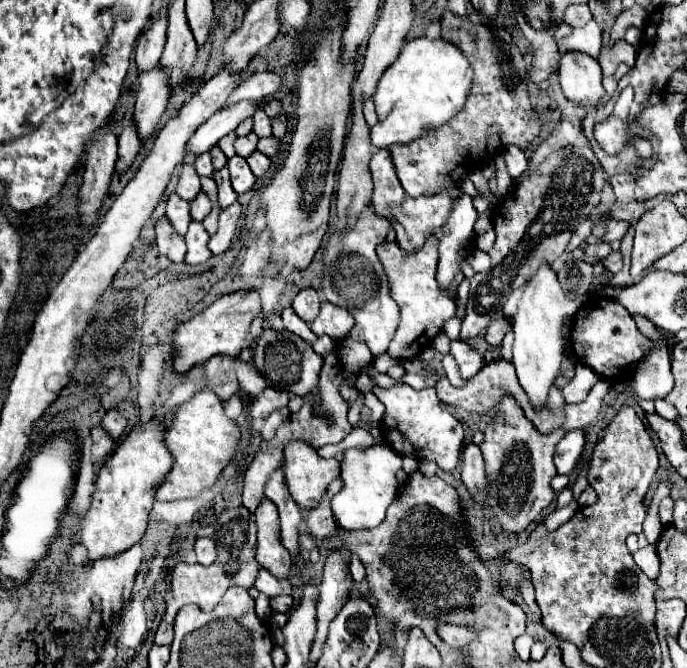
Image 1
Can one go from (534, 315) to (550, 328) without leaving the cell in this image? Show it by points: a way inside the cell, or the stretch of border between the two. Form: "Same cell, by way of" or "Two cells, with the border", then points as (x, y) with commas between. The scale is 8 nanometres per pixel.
Same cell, by way of (542, 323)

